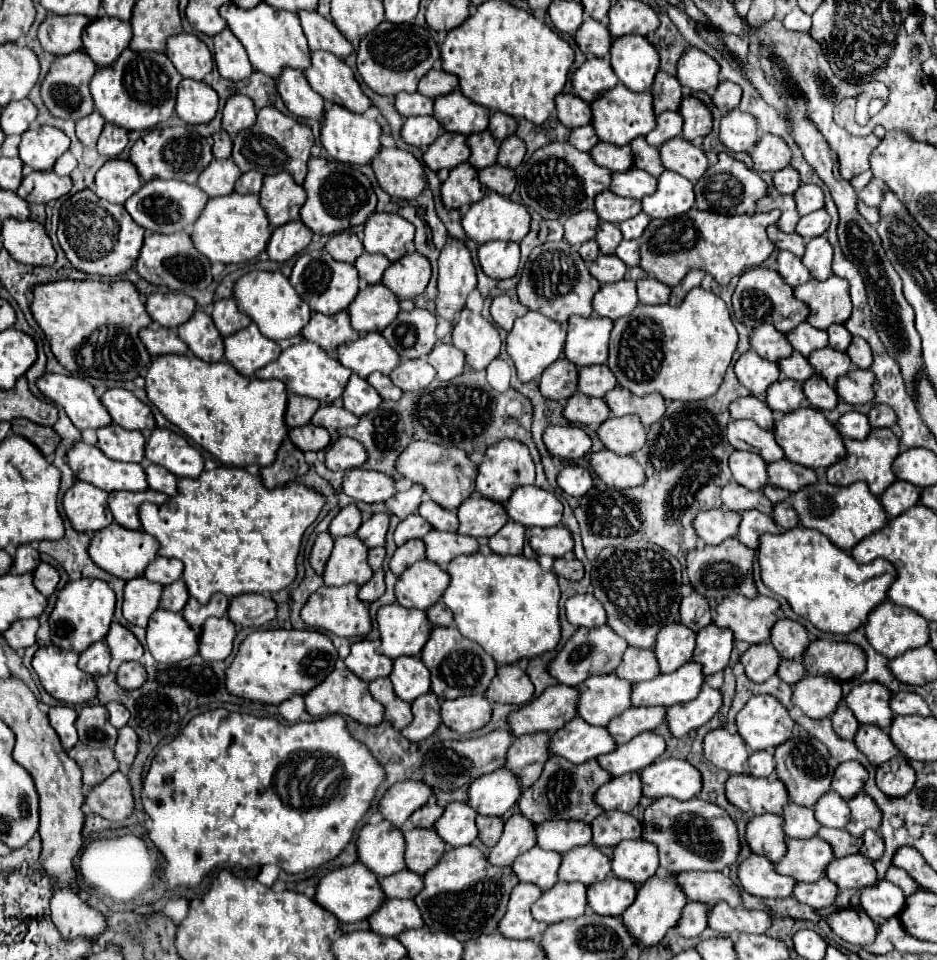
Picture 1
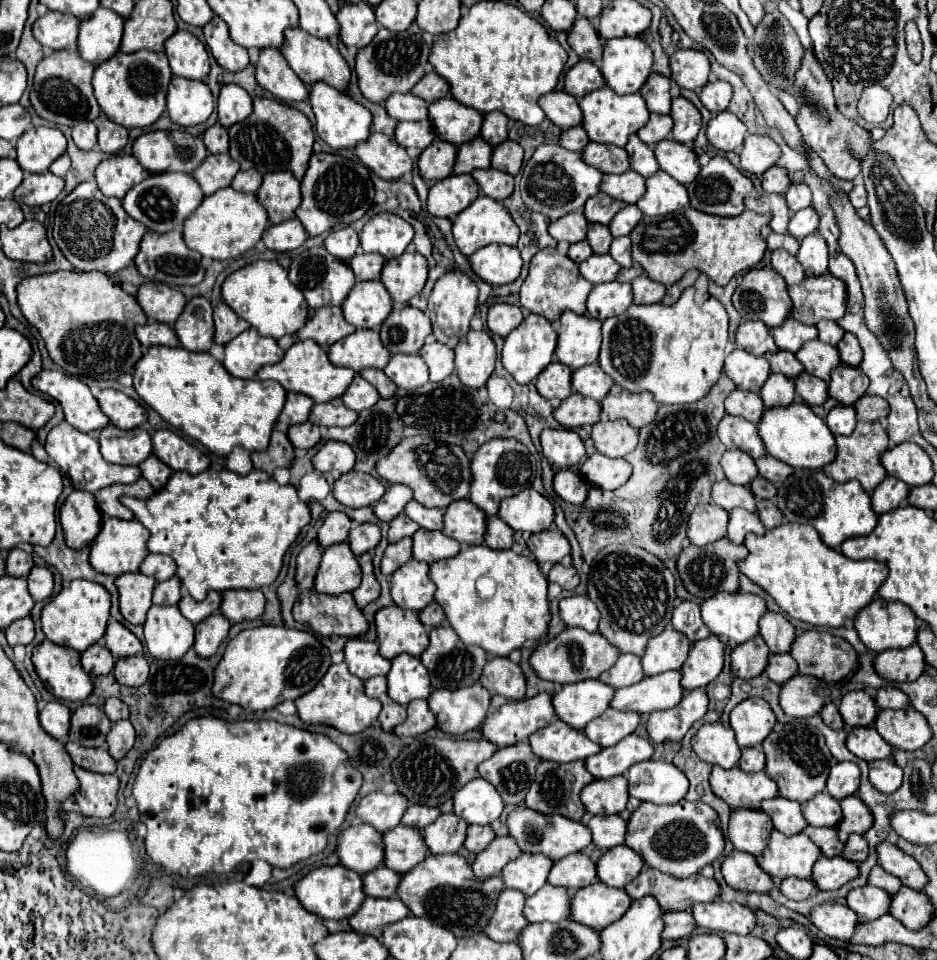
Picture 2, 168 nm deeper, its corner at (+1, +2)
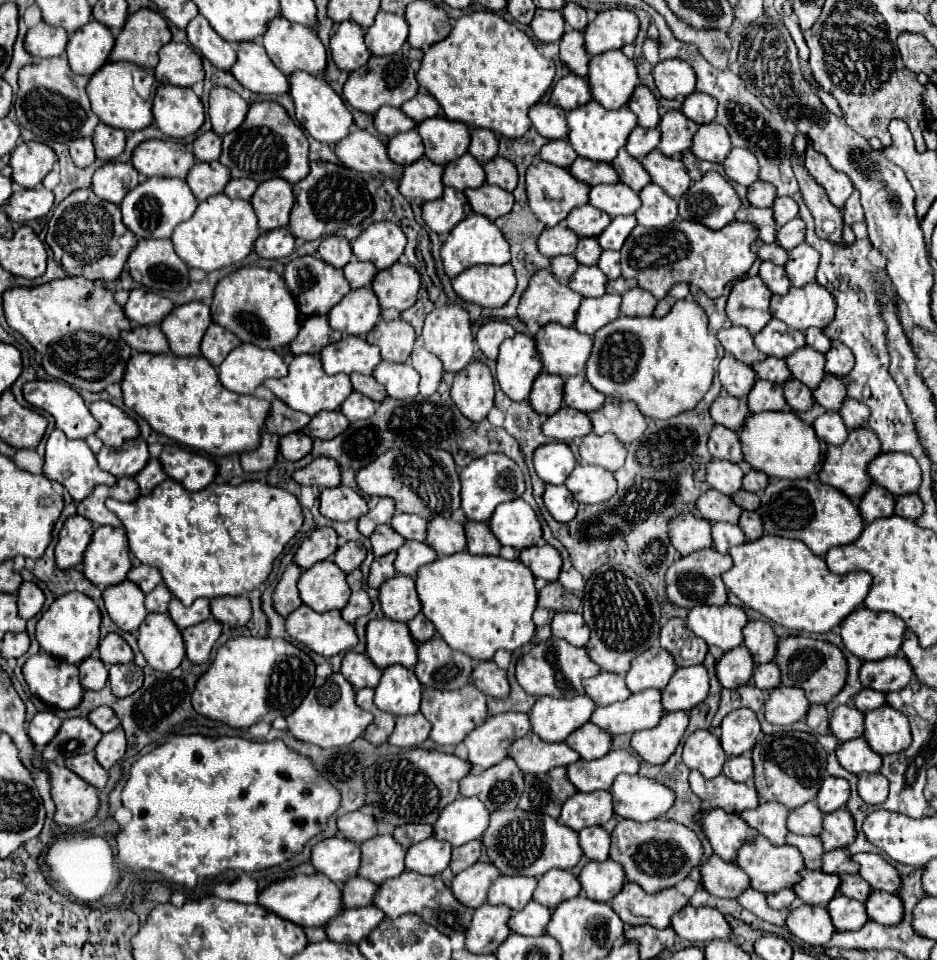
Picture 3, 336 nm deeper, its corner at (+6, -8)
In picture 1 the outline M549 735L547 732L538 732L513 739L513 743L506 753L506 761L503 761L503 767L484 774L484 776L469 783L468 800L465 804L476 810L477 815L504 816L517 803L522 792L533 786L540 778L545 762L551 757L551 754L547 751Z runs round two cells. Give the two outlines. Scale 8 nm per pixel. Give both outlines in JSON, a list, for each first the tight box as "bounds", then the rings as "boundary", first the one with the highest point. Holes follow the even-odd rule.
[{"bounds":[503,732,551,791],"boundary":[[[547,732],[525,734],[521,738],[513,739],[513,743],[507,750],[503,767],[517,777],[522,791],[536,783],[541,776],[545,762],[551,757],[547,751],[549,735]]]},{"bounds":[465,767,522,817],"boundary":[[[502,767],[471,781],[465,804],[476,810],[477,815],[502,817],[517,803],[522,792],[517,777]]]}]

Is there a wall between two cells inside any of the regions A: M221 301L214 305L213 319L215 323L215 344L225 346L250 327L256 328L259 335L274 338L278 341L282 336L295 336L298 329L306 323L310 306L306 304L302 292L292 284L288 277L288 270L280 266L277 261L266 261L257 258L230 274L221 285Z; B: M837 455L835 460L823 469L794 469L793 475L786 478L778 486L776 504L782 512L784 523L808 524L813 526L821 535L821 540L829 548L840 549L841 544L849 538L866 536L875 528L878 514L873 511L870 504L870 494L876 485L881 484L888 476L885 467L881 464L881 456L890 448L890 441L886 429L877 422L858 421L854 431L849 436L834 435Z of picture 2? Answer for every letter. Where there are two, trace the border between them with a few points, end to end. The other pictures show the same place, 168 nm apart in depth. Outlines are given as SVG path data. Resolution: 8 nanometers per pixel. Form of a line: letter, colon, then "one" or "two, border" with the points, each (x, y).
A: two, border (221, 299), (236, 314), (251, 326)
B: two, border (822, 469), (827, 476), (839, 482), (855, 479), (869, 494)

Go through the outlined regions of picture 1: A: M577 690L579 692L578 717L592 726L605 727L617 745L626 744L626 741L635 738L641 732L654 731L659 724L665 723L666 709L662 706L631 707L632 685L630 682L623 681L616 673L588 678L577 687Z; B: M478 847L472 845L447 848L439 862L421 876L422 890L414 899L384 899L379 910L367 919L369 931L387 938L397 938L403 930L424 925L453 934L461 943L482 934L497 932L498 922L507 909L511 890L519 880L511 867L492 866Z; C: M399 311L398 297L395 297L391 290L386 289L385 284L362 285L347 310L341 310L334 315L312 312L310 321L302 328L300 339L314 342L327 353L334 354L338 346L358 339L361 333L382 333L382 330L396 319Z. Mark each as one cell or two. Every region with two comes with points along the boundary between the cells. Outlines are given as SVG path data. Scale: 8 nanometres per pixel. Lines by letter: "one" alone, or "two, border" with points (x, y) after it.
A: two, border (631, 707), (613, 717), (605, 727)
B: two, border (413, 899), (418, 912), (424, 924)
C: two, border (347, 310), (349, 313), (349, 323), (359, 334)

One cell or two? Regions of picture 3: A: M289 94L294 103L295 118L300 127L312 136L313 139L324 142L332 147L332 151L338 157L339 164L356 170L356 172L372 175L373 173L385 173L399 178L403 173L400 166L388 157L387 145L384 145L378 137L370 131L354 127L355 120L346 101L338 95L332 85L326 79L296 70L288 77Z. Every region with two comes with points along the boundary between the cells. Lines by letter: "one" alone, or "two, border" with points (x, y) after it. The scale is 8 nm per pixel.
A: two, border (354, 127), (344, 137), (334, 147)

